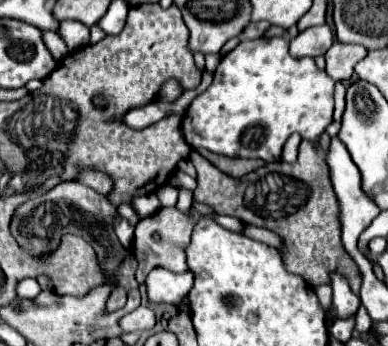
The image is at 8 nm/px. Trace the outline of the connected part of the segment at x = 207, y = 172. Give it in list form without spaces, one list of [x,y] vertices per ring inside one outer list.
[[[302,141],[296,163],[292,165],[286,165],[282,161],[268,163],[262,169],[256,169],[244,175],[242,179],[234,179],[221,172],[208,159],[204,159],[198,151],[190,153],[190,161],[194,163],[198,171],[198,177],[196,177],[198,185],[194,189],[194,200],[214,207],[218,215],[232,215],[232,217],[242,219],[248,225],[260,225],[282,235],[284,237],[282,257],[284,257],[286,269],[304,277],[312,287],[330,283],[330,271],[338,271],[346,275],[354,293],[360,291],[362,277],[358,275],[358,265],[354,263],[354,259],[350,259],[350,255],[344,253],[344,247],[342,247],[342,233],[340,233],[340,221],[338,221],[338,197],[334,195],[334,189],[330,183],[330,169],[326,167],[324,147],[316,147],[312,141]]]

